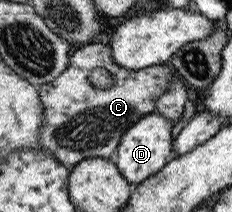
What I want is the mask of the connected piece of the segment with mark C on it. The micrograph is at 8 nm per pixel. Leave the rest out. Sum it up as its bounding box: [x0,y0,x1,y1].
[39,44,177,165]

